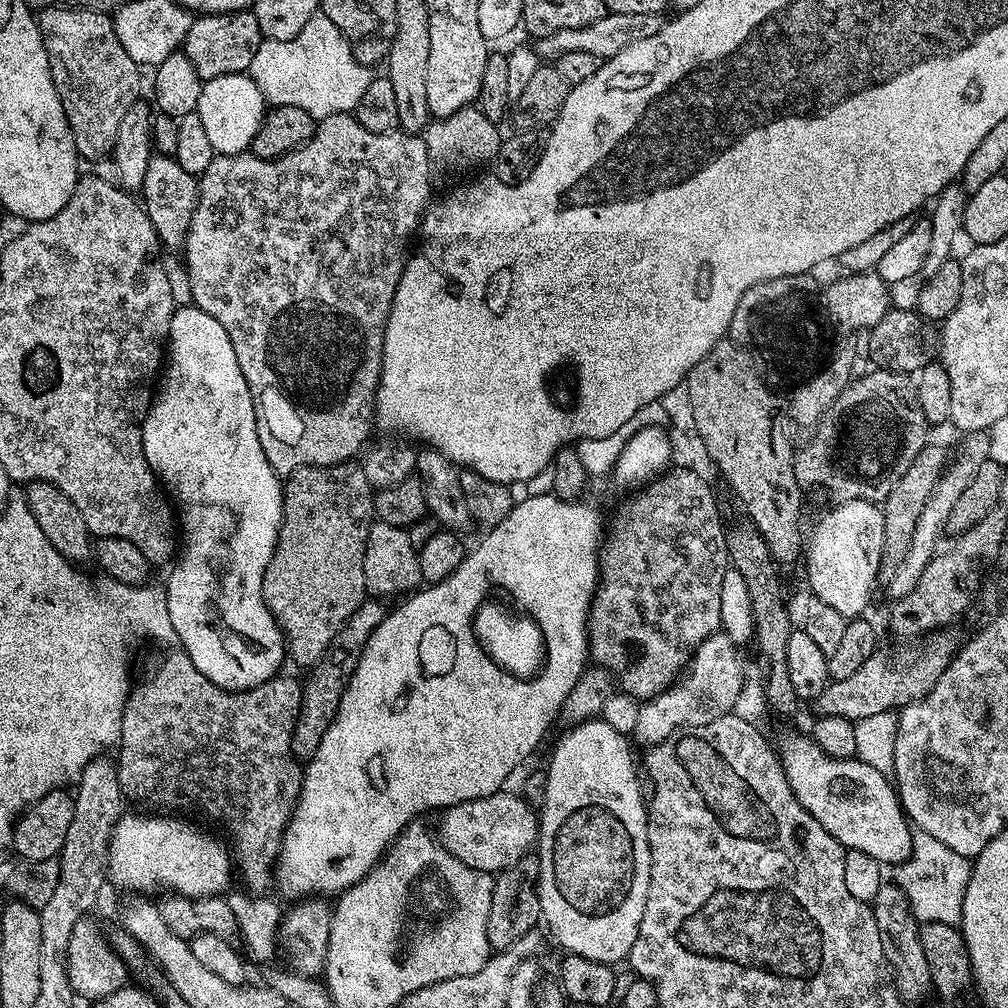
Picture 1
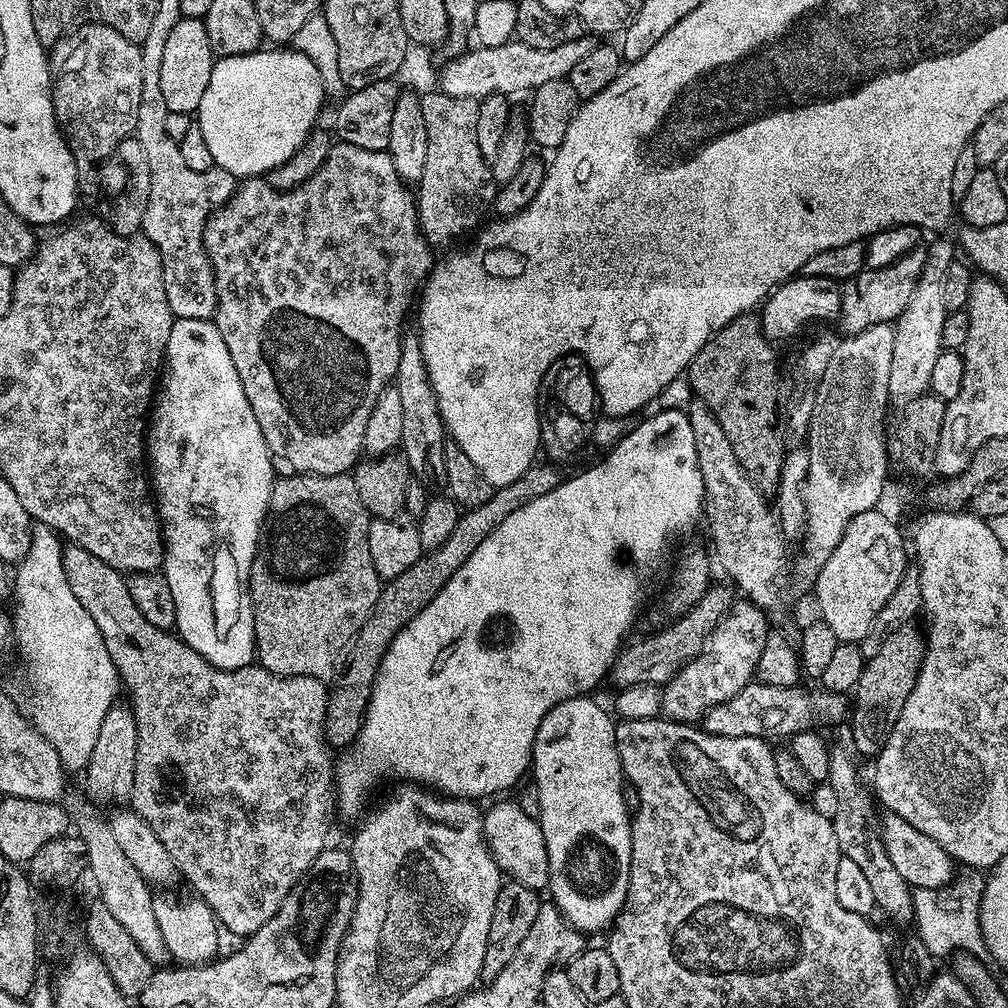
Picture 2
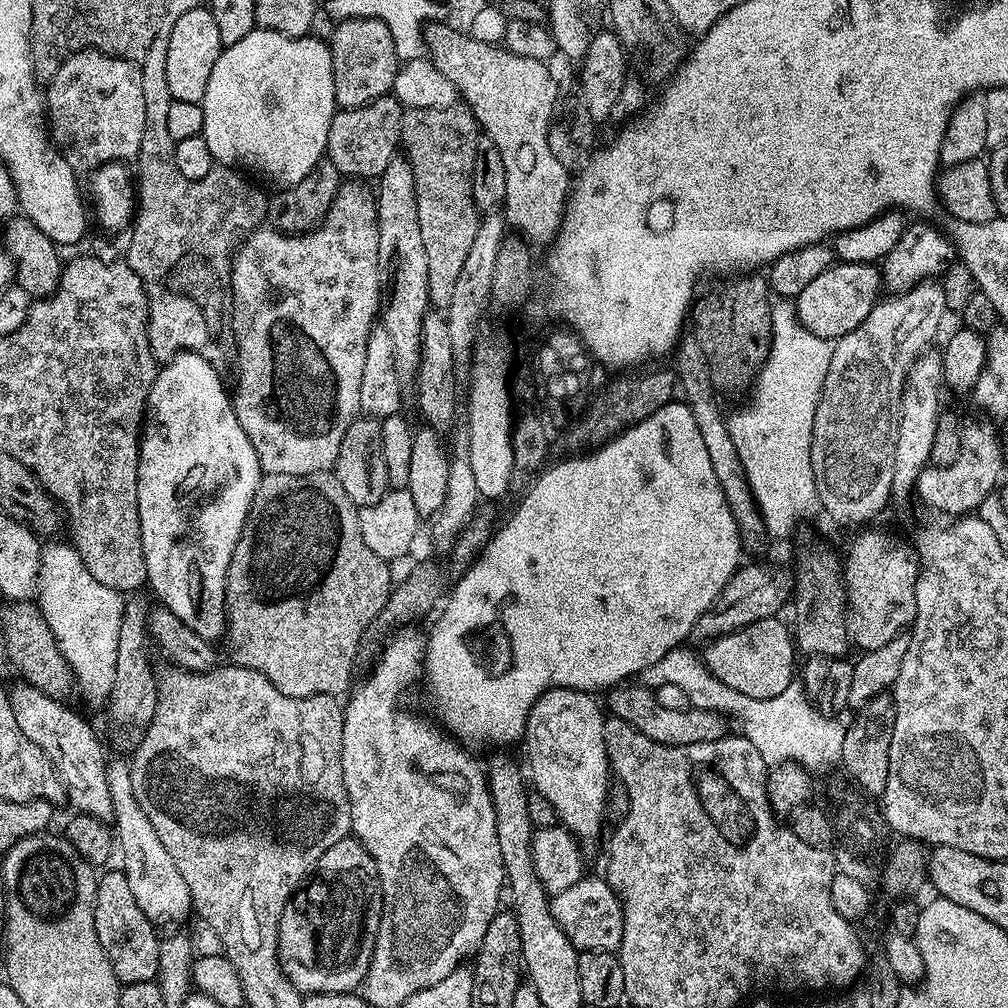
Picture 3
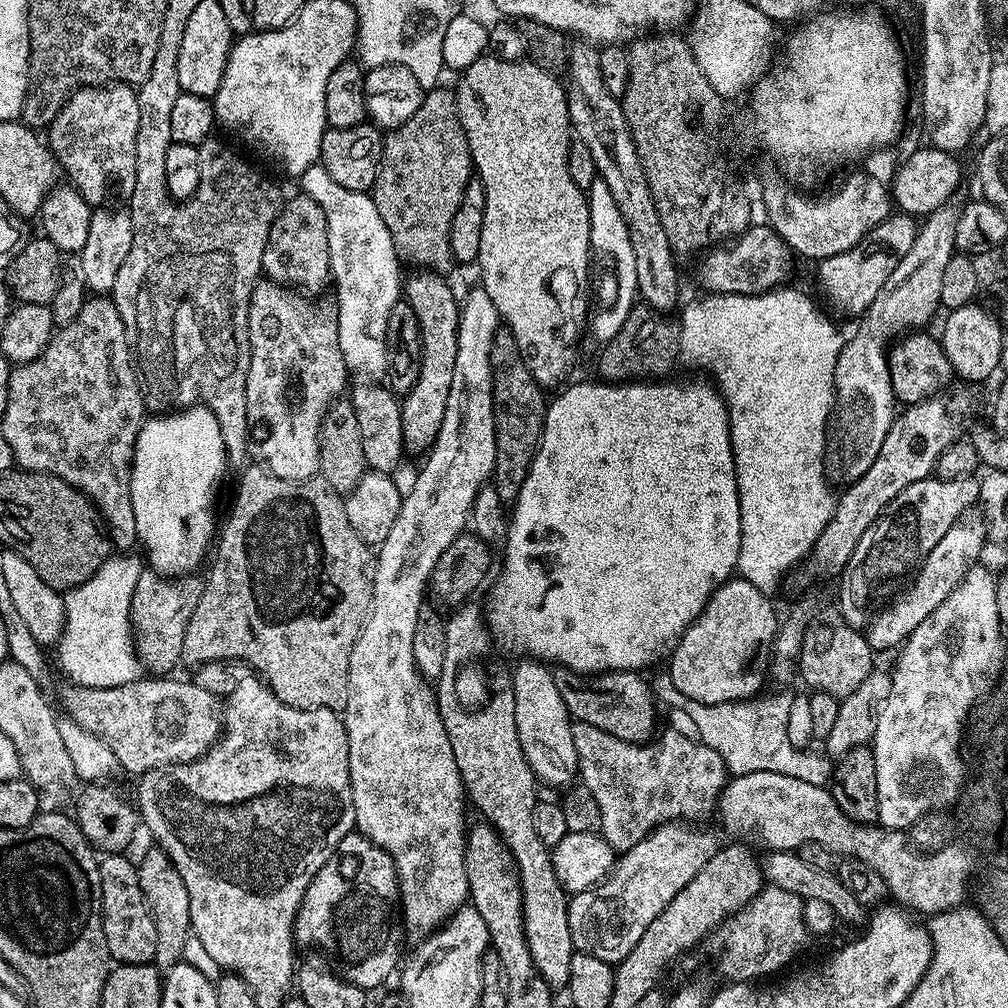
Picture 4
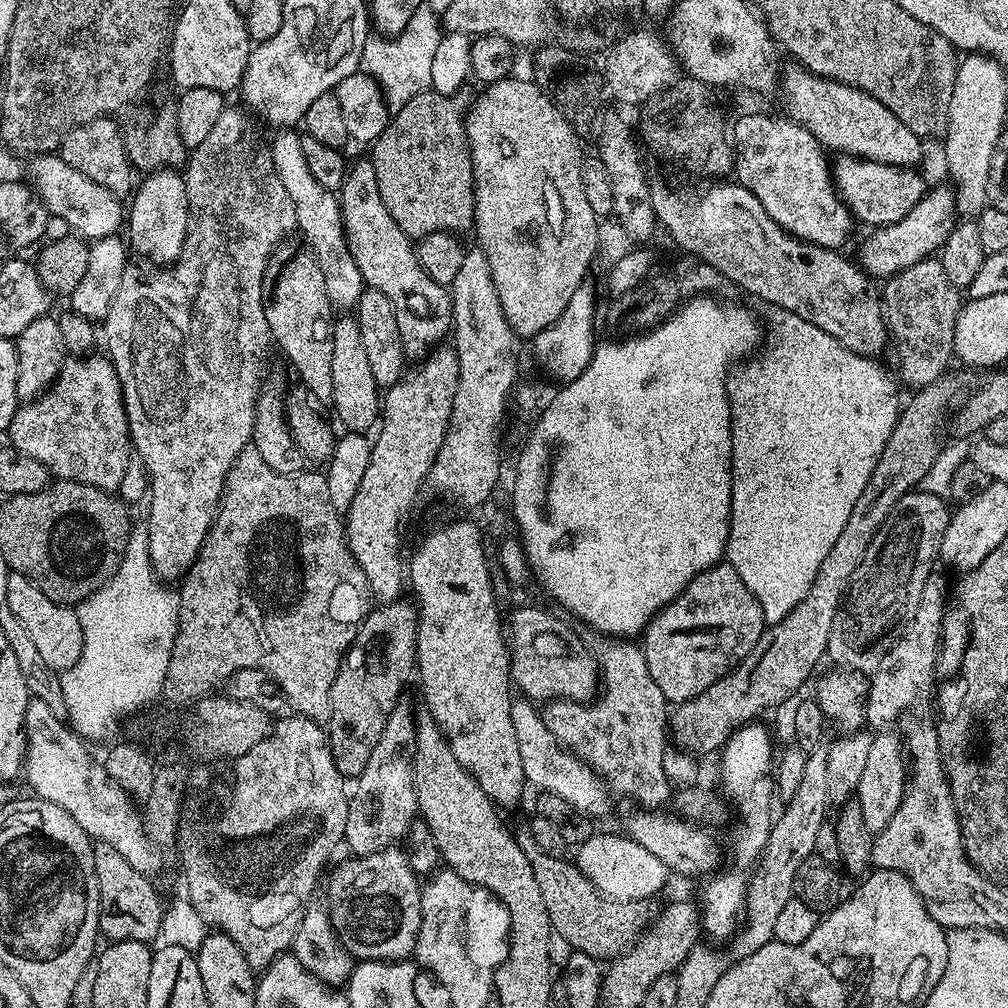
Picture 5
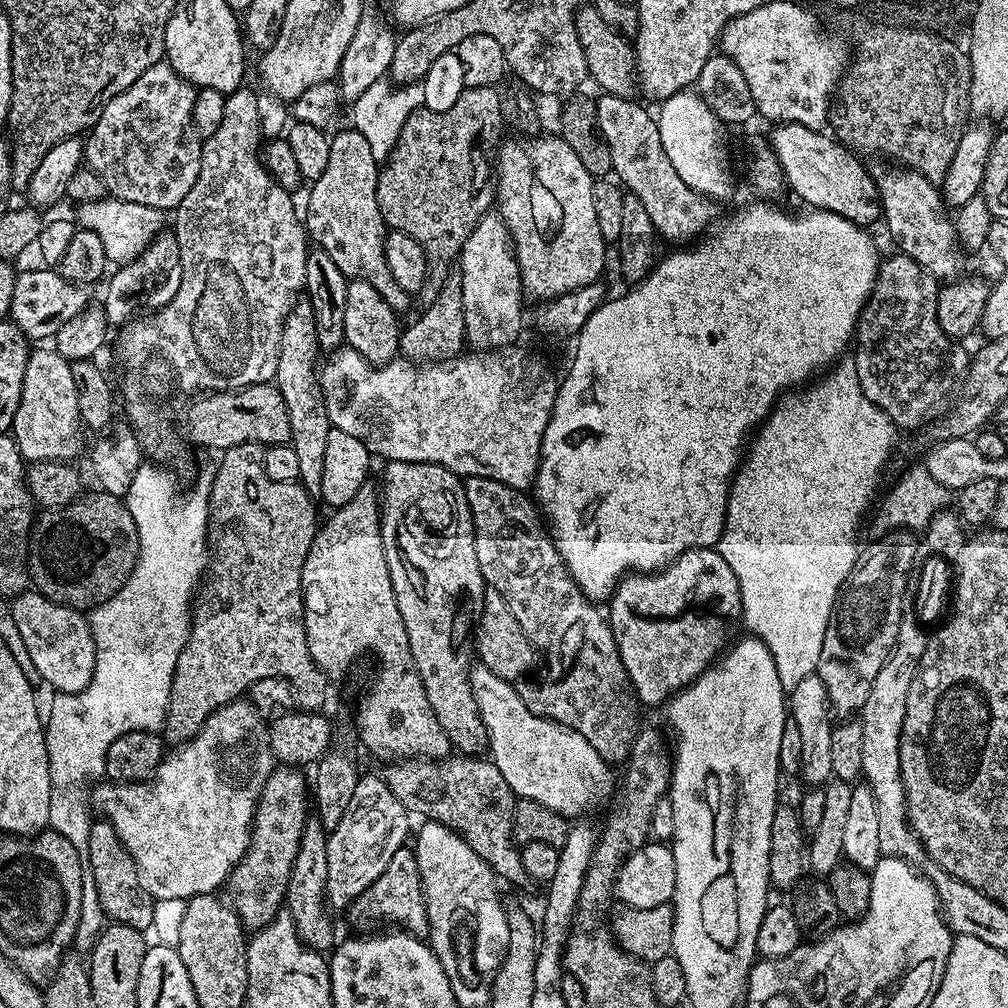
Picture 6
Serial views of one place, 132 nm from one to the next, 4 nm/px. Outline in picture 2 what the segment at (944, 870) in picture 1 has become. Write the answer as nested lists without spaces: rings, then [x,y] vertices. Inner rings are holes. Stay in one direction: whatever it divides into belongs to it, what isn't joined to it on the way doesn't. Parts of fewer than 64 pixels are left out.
[[[964,874],[939,890],[918,888],[912,893],[914,932],[922,938],[926,950],[937,958],[951,957],[953,954],[970,952],[980,954],[985,951],[980,929],[980,893],[984,890],[984,880],[976,874]]]

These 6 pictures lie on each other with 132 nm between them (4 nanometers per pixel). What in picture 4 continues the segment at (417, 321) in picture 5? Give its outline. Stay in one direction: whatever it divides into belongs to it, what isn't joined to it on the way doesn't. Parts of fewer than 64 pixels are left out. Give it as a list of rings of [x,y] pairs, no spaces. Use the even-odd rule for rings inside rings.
[[[432,270],[417,271],[417,276],[407,277],[402,292],[406,297],[408,305],[414,310],[414,314],[420,323],[420,370],[418,382],[410,391],[403,393],[400,413],[402,414],[402,434],[409,453],[427,453],[436,441],[438,430],[442,426],[442,418],[446,414],[446,398],[450,394],[450,378],[454,378],[454,358],[458,358],[458,326],[460,325],[461,301],[456,300],[452,288],[443,280],[443,275]]]

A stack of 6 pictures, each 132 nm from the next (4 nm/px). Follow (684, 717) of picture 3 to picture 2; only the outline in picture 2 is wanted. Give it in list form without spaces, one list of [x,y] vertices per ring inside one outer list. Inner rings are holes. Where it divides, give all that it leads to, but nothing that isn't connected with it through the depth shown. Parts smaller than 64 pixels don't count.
[[[753,682],[747,684],[734,698],[714,706],[702,718],[704,731],[719,736],[746,738],[758,736],[773,738],[784,736],[791,738],[799,732],[806,732],[817,727],[816,720],[822,724],[840,724],[849,719],[850,700],[842,692],[803,692],[803,687],[787,688],[786,686],[770,686]]]

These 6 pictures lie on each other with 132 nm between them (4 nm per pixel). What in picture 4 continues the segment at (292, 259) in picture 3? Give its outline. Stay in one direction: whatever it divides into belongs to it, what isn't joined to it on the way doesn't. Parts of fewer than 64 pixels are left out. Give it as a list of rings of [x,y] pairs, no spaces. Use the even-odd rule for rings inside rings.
[[[267,278],[261,279],[254,286],[253,296],[250,298],[249,330],[250,330],[250,370],[246,374],[246,414],[248,415],[248,439],[251,447],[260,455],[259,463],[268,471],[283,480],[310,480],[320,471],[320,431],[324,415],[336,400],[345,395],[350,384],[350,373],[344,355],[338,342],[338,326],[336,324],[336,310],[331,303],[311,304],[307,295],[301,294],[295,288],[286,288]]]

